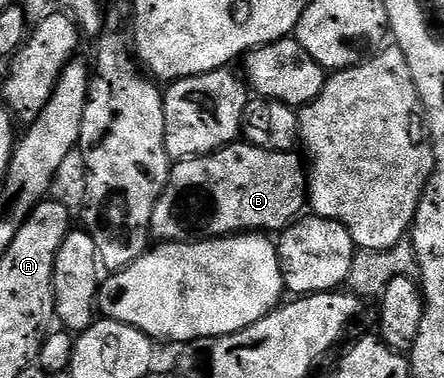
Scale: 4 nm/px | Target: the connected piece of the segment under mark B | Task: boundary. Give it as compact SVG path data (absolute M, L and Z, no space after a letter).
M236 142L208 156L178 161L167 177L157 206L153 206L150 235L154 239L156 236L159 242L194 242L236 234L282 233L304 215L309 204L307 172L300 157L298 160L295 155L294 151L270 152L246 142Z

